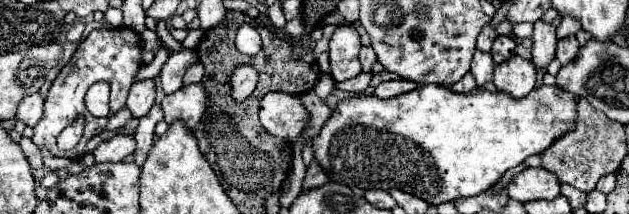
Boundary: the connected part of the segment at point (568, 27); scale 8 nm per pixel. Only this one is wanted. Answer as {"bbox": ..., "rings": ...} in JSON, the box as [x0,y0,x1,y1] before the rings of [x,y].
{"bbox":[556,17,580,39],"rings":[[[564,17],[562,23],[560,23],[558,29],[556,29],[556,37],[558,37],[558,39],[566,39],[566,37],[576,35],[578,31],[580,31],[580,23],[578,23],[576,19],[572,19],[572,17]]]}

